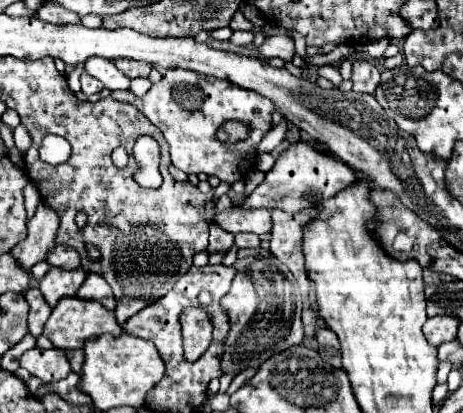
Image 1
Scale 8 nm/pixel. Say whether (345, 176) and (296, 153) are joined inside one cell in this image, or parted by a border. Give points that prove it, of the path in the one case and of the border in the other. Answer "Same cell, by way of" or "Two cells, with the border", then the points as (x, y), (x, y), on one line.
Same cell, by way of (320, 159)

